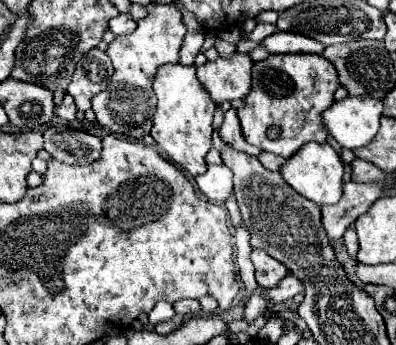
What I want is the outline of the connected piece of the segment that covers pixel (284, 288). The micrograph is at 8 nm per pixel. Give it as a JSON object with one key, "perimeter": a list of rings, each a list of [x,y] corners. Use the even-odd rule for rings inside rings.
{"perimeter":[[[290,272],[277,286],[264,290],[264,292],[266,292],[264,298],[270,300],[272,304],[280,304],[280,302],[292,300],[292,298],[294,298],[296,294],[300,294],[302,290],[304,290],[304,288],[302,288],[302,282],[300,282],[300,280]]]}

